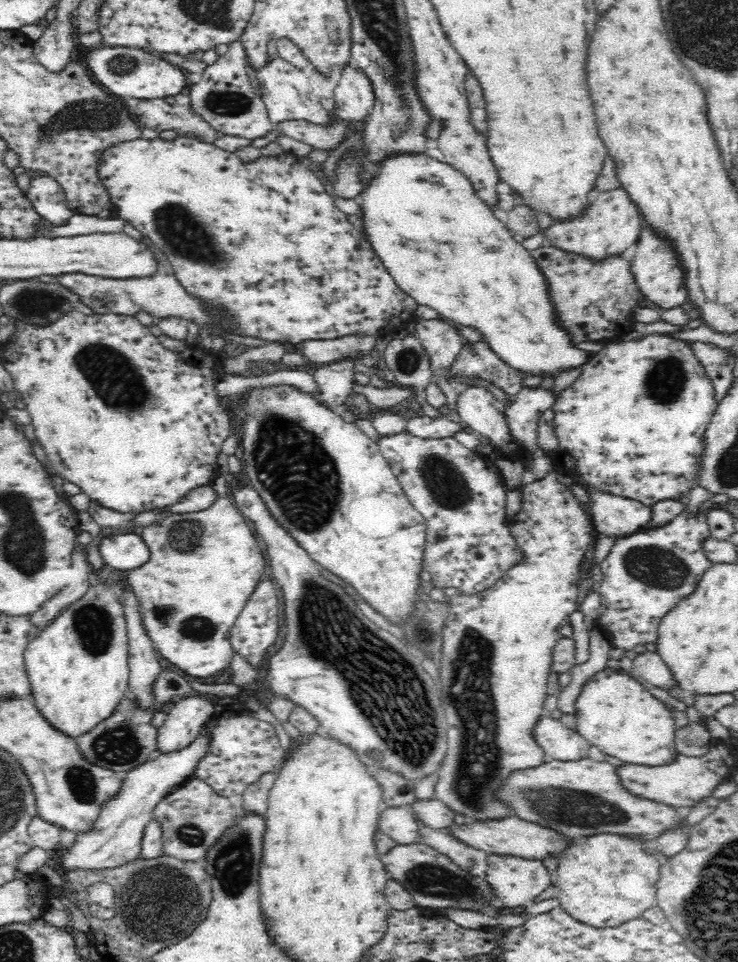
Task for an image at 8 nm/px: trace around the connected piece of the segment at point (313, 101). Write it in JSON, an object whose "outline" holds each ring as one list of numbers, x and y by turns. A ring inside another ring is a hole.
{"outline":[[276,56,261,68,254,68,262,100,267,106,267,113,272,123,282,119,294,119,310,122,316,126,326,126,332,122,332,114,315,98,308,77,302,70,288,64,284,59]]}

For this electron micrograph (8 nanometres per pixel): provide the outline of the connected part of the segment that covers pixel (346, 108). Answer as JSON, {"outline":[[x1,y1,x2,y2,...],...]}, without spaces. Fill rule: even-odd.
{"outline":[[346,66,334,88,333,114,346,123,364,121,374,104,373,92,370,81,360,71]]}

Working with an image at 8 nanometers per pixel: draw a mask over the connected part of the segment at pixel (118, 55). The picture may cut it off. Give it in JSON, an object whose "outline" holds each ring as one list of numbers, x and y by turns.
{"outline":[[96,46,88,48,81,58,90,74,104,86,108,92,127,98,140,98,146,101,155,98,176,96,188,86,187,73,161,57,150,54,143,49,132,47]]}

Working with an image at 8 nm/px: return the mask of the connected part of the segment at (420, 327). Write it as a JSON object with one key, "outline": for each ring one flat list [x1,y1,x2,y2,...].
{"outline":[[443,320,416,321,413,333,421,340,422,348,427,353,432,378,444,390,446,406,456,410,458,394,466,384,448,380,448,372,466,343,459,328]]}

